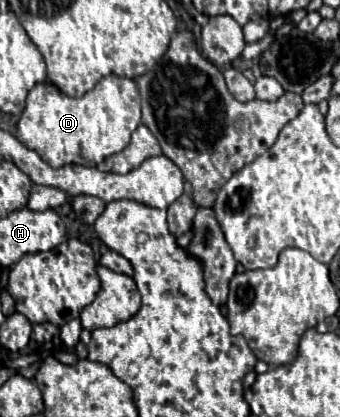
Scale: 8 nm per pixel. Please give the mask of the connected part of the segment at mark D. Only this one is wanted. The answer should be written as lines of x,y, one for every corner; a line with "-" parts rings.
106,76
82,98
70,98
64,92
60,92
52,82
40,82
28,92
26,108
16,124
16,138
26,148
34,150
52,168
60,168
66,164
98,166
104,158
128,146
130,134
138,128
138,124
140,124
140,94
138,94
136,82
130,78

